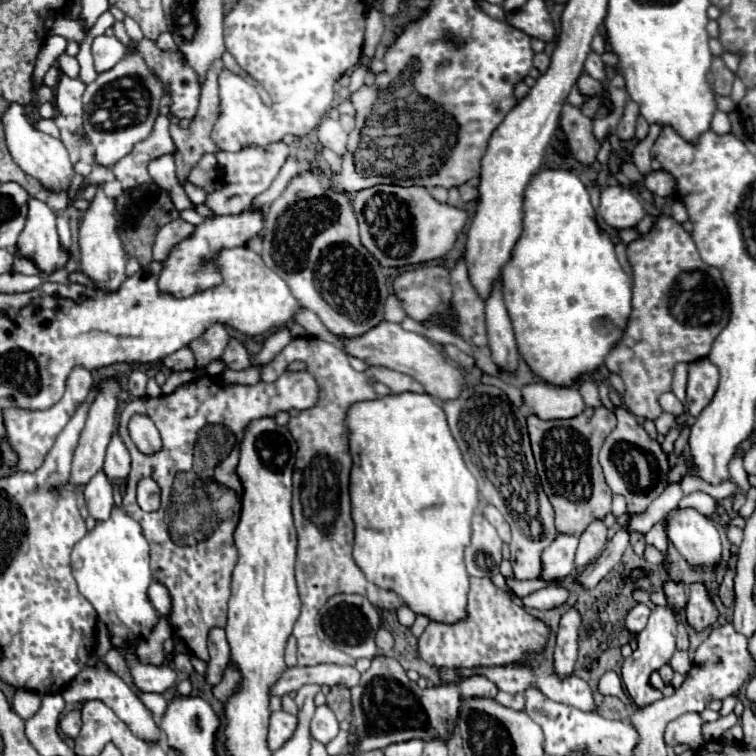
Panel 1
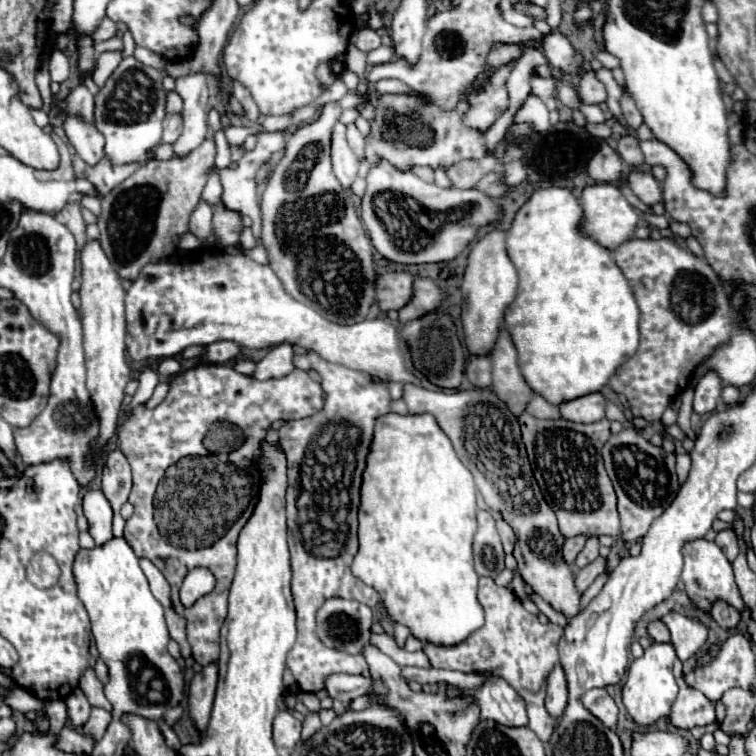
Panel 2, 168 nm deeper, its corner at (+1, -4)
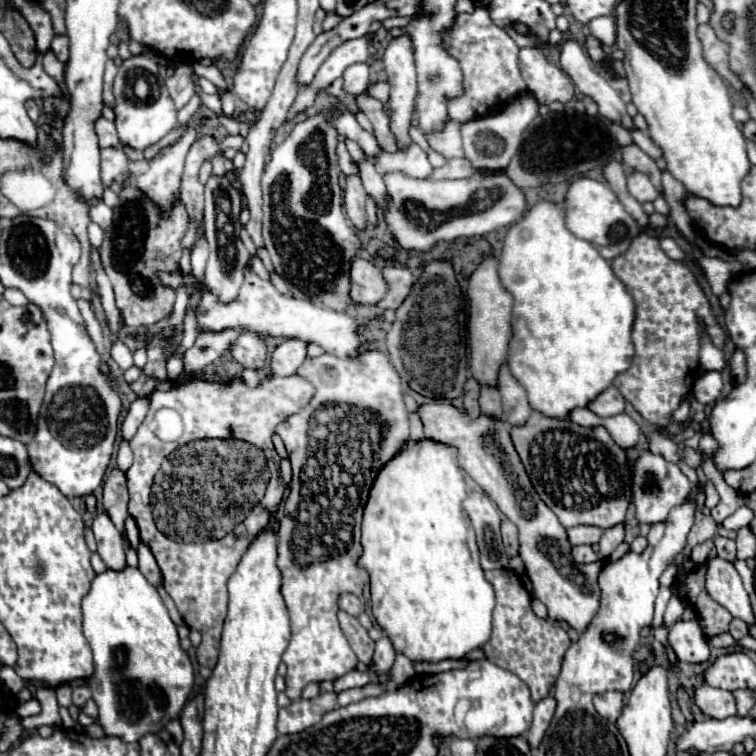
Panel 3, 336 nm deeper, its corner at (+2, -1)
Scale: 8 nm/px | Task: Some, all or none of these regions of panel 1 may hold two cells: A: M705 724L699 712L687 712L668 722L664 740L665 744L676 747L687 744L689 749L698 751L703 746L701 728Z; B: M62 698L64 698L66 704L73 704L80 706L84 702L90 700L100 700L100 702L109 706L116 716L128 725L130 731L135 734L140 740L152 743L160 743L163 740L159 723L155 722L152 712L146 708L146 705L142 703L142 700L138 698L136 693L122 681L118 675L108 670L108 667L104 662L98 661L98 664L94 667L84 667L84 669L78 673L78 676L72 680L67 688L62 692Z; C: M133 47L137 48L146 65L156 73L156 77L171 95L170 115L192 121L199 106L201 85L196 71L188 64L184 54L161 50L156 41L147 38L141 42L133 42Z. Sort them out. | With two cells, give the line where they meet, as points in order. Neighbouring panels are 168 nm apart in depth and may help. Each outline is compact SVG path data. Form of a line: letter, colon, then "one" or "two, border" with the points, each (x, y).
A: one
B: one
C: one

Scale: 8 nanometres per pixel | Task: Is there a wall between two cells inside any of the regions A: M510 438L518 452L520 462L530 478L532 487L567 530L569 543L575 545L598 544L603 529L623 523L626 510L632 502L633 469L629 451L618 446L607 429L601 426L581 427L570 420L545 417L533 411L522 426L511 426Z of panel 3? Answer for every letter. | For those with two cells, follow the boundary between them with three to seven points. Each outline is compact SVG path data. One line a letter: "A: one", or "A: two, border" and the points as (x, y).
A: two, border (602, 529), (594, 524), (577, 524), (567, 530)

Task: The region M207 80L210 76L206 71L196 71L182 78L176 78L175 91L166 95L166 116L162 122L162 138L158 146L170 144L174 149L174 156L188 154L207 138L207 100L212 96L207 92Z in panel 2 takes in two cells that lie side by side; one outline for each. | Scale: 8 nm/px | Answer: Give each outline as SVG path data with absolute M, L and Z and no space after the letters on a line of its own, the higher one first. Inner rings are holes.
M196 71L190 73L182 78L176 78L175 93L181 97L183 108L183 133L179 136L179 139L173 143L174 156L188 154L188 151L194 150L203 142L203 139L207 138L207 100L212 96L211 92L207 92L207 80L210 80L210 76L206 74L206 71Z
M174 91L166 95L166 116L162 122L162 138L158 146L162 144L173 145L183 133L183 103L181 97Z

